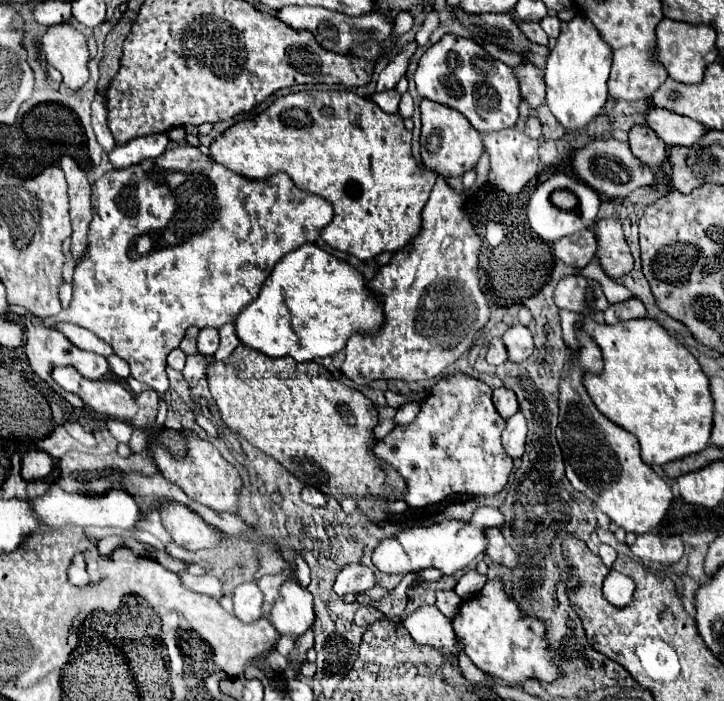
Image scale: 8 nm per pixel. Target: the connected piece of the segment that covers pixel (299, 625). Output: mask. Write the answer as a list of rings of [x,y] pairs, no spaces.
[[[288,580],[288,584],[280,586],[280,596],[268,620],[284,636],[302,636],[314,624],[312,594],[296,580]]]

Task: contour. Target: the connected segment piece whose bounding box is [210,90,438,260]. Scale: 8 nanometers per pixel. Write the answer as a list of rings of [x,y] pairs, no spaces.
[[[306,90],[278,98],[252,120],[236,122],[210,144],[210,156],[248,180],[266,180],[276,172],[286,172],[300,190],[332,204],[334,220],[322,228],[322,240],[334,250],[370,260],[382,252],[404,248],[420,234],[422,208],[430,198],[438,174],[418,166],[412,156],[410,138],[412,134],[406,130],[402,118],[382,112],[372,100],[350,90]]]

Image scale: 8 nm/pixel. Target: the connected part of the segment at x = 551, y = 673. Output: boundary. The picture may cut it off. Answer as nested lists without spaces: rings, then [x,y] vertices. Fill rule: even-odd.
[[[490,580],[478,594],[464,600],[452,620],[452,626],[470,660],[488,674],[504,678],[510,684],[524,682],[528,678],[552,682],[558,676],[558,670],[546,650],[544,624],[536,618],[524,618],[514,600],[504,594],[498,580]]]

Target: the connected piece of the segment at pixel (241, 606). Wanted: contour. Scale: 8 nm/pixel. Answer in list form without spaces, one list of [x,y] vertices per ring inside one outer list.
[[[244,582],[234,588],[234,614],[242,622],[254,622],[262,616],[262,592],[256,582]]]

